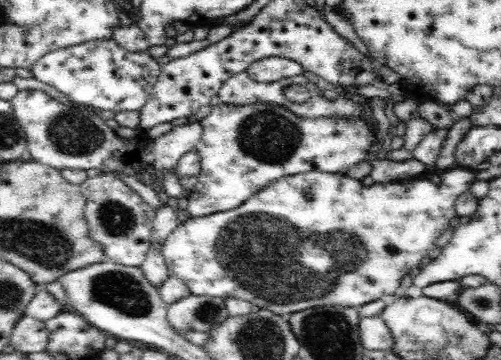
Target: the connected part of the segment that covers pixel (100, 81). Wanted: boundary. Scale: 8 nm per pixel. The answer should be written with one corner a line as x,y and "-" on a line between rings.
108,38
50,52
32,63
29,70
34,80
56,88
74,105
84,106
89,112
108,110
116,114
139,112
158,80
161,68
146,53
126,52

